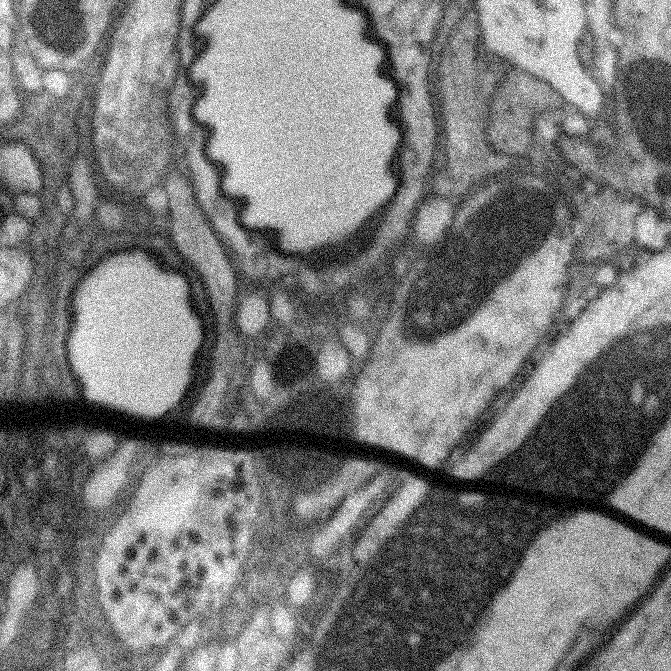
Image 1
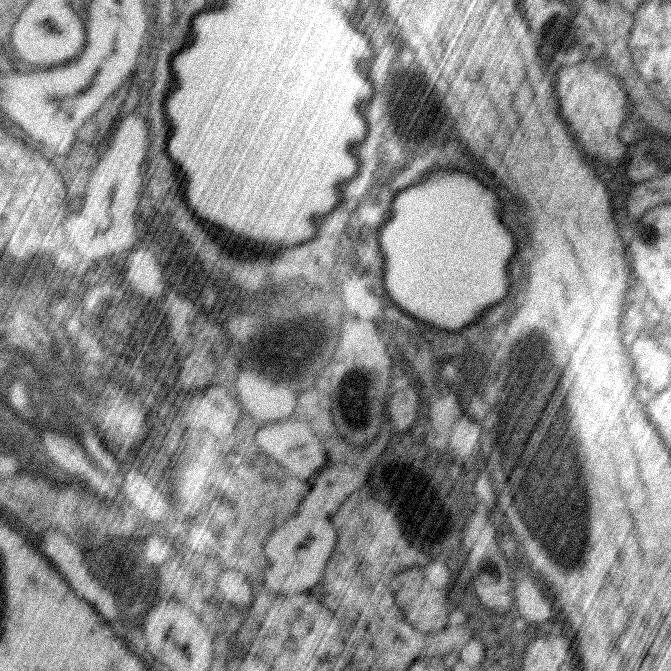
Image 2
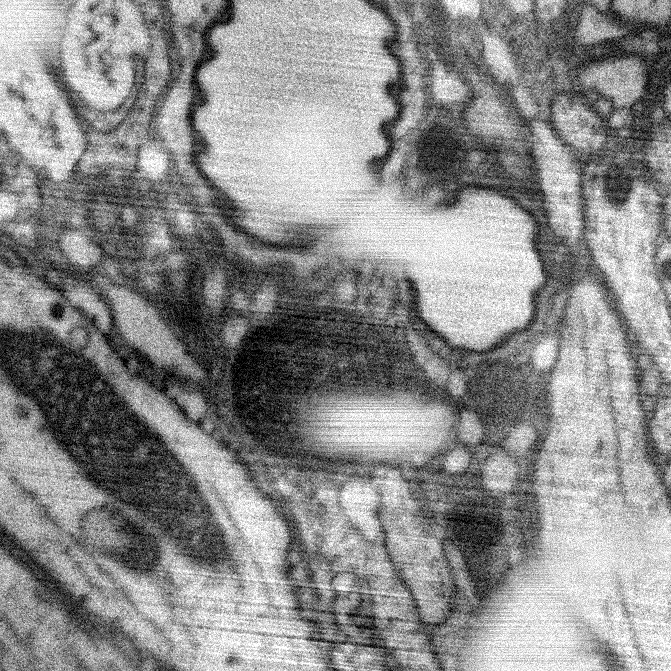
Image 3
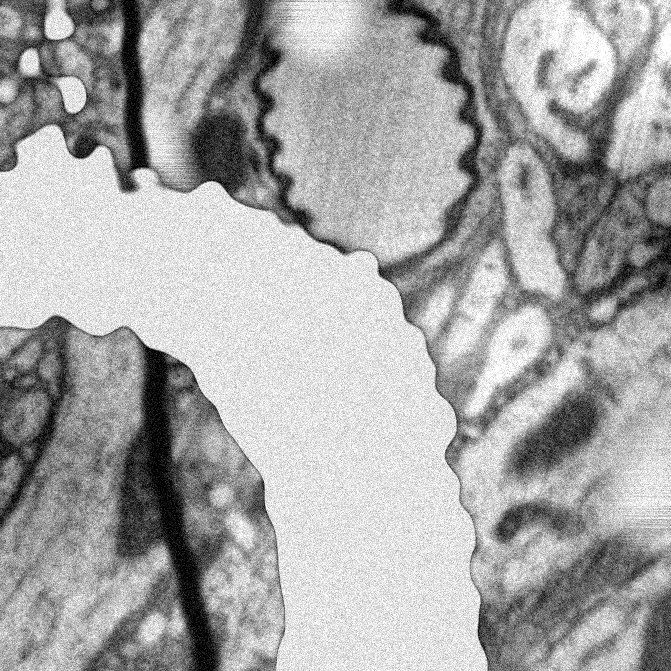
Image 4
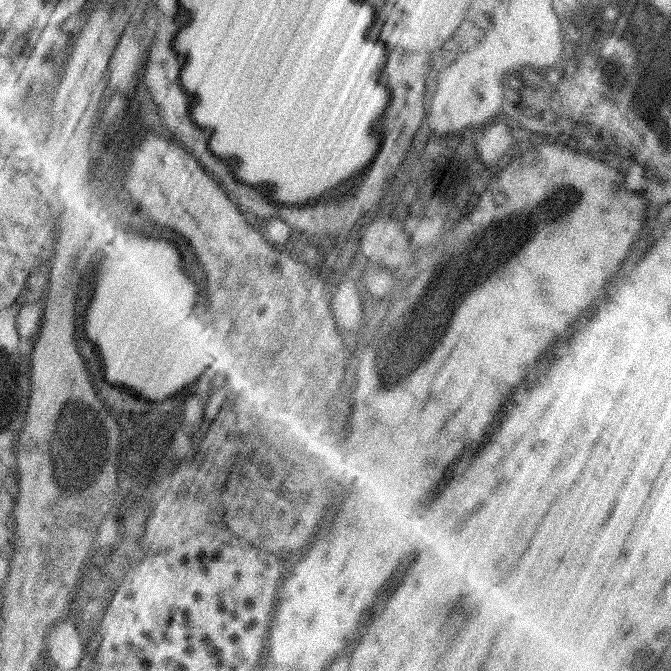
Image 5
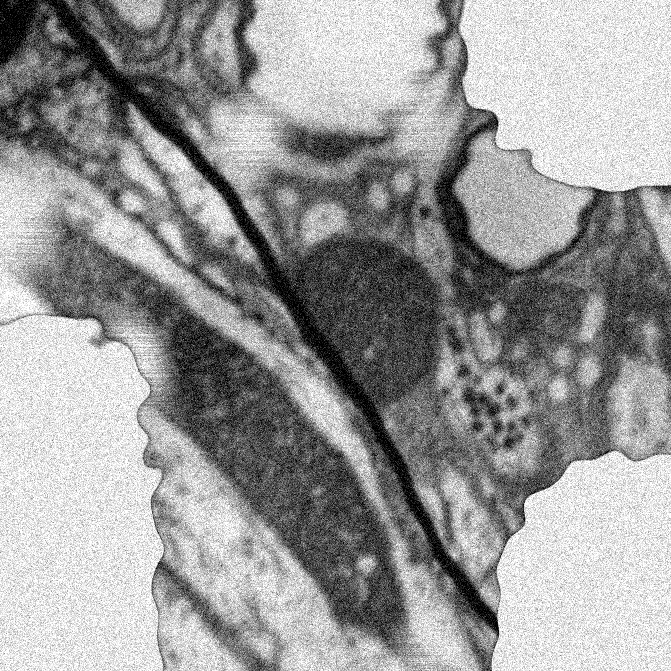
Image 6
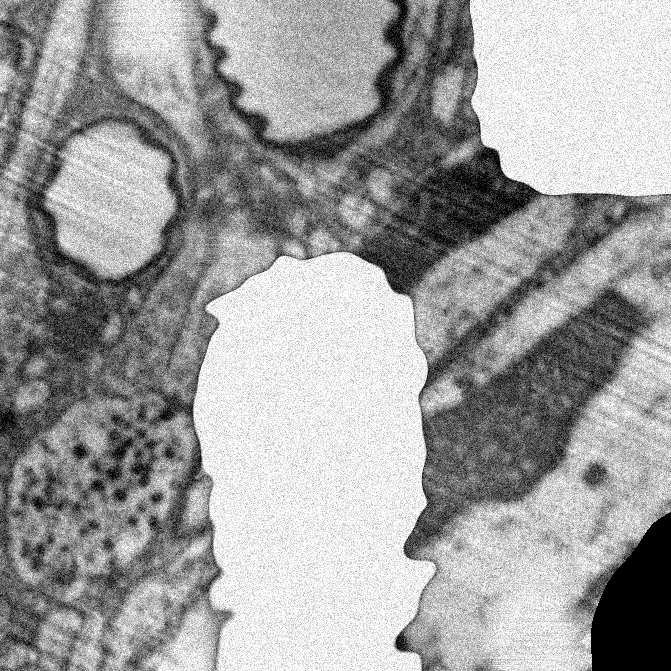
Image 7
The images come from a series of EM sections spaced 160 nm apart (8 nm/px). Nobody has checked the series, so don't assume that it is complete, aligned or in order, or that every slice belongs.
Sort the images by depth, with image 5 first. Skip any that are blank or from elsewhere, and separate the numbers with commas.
5, 7, 1, 6, 3, 4, 2

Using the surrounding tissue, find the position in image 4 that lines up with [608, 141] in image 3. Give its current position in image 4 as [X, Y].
[84, 138]

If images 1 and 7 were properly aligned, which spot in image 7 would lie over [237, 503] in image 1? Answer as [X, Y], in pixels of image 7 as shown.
[177, 439]

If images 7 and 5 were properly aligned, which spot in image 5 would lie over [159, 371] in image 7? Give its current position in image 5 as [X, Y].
[239, 486]

